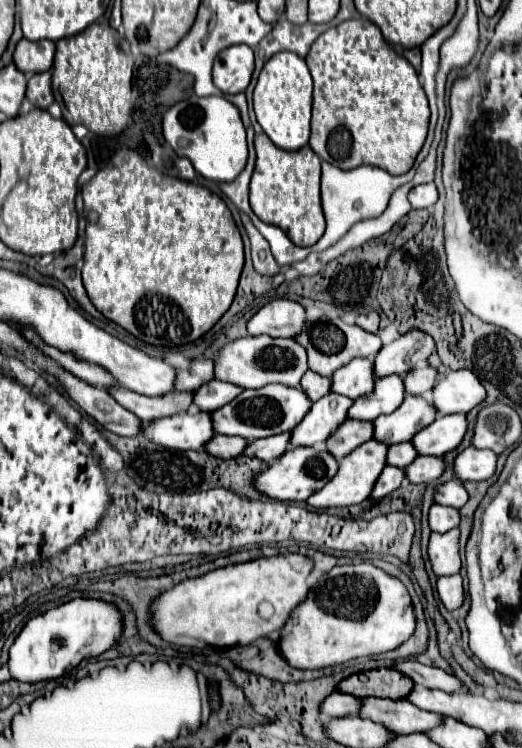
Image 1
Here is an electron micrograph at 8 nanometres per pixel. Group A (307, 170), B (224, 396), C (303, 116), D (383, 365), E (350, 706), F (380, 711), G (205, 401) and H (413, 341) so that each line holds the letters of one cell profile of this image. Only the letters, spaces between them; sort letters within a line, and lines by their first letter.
A
B G
C
D H
E
F

